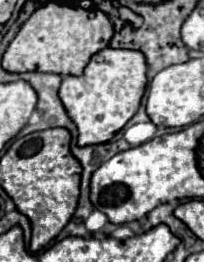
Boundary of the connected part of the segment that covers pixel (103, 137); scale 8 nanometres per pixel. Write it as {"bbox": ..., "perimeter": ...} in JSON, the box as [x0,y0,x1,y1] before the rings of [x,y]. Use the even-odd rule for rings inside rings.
{"bbox":[59,47,147,145],"perimeter":[[[105,47],[95,53],[81,77],[63,77],[59,99],[63,101],[71,121],[77,125],[77,145],[107,143],[123,125],[137,113],[141,97],[147,87],[147,63],[145,55],[135,49],[111,49]]]}

